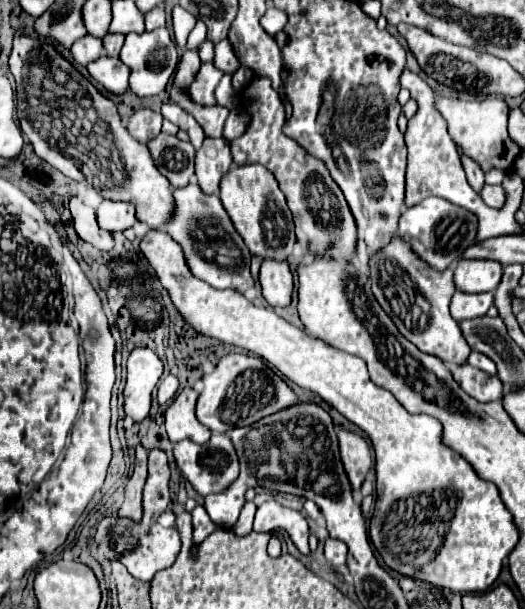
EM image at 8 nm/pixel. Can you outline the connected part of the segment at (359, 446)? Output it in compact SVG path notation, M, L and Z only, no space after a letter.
M348 430L338 432L338 442L340 442L340 458L346 470L346 476L350 480L350 486L354 492L360 490L368 470L372 468L372 452L368 442Z

